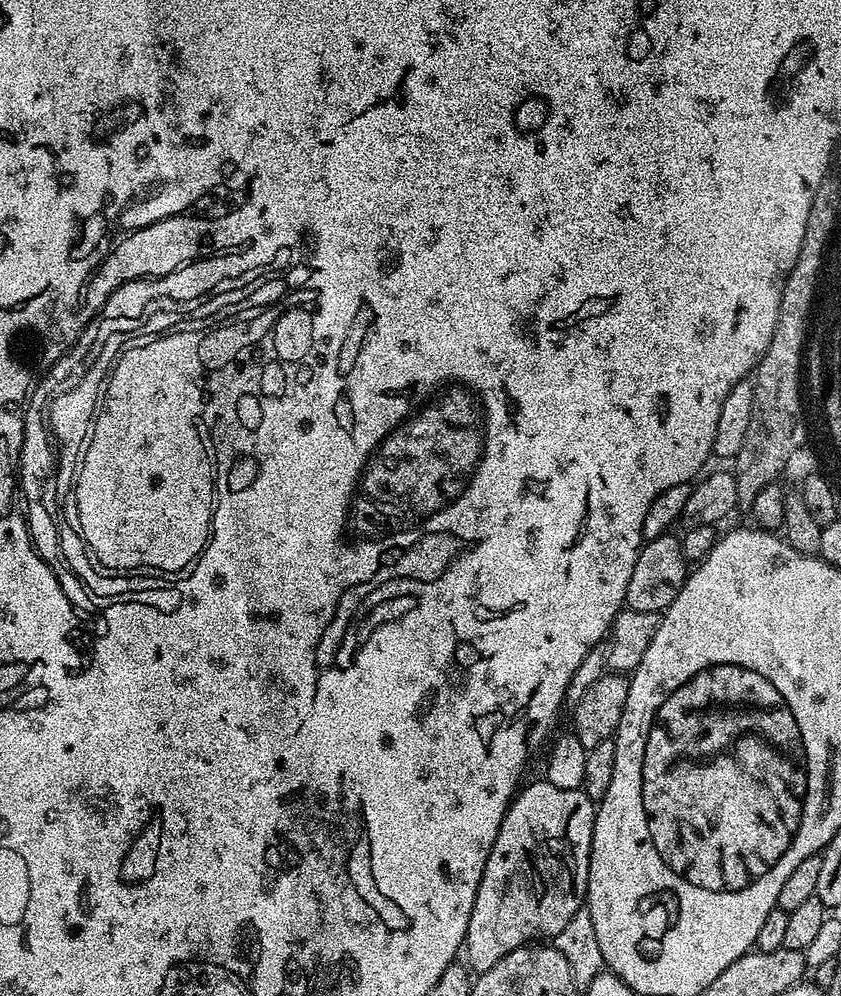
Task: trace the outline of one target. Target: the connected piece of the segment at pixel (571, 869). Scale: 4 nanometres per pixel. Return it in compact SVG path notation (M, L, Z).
M540 778L533 784L525 783L523 787L513 796L511 804L508 805L508 813L502 818L502 826L498 830L498 838L490 850L490 858L486 858L486 870L482 874L482 882L478 886L478 894L474 898L474 910L470 914L470 926L466 930L464 939L463 955L468 955L466 964L473 973L479 974L490 970L494 962L502 962L506 954L514 950L523 948L533 942L548 942L558 934L562 934L563 928L570 923L570 918L578 914L578 910L585 907L586 897L588 895L588 859L592 849L592 831L596 821L597 805L580 788L563 788L554 786L546 778Z

